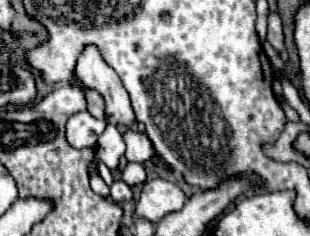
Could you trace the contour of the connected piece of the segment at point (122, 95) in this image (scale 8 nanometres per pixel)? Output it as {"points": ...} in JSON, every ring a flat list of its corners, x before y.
{"points":[[86,47,78,59,76,75,84,87,100,93,104,101,106,123,116,127,132,127,136,121,134,109,130,105,128,91,124,89,120,77,112,67,104,63,96,47]]}

